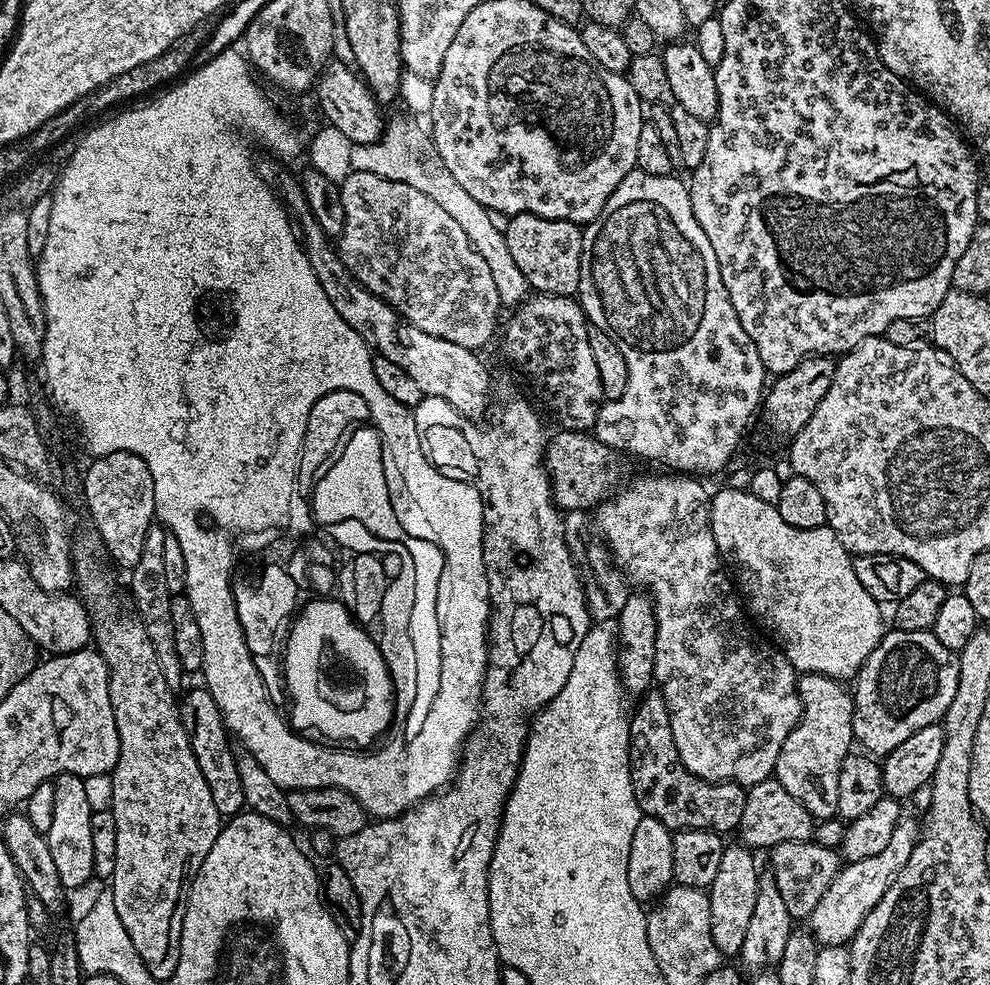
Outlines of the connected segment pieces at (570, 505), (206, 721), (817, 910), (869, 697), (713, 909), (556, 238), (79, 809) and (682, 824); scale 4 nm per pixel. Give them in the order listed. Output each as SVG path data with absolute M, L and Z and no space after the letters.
M560 430L549 439L544 450L544 468L552 484L552 500L564 512L583 512L595 509L621 487L624 464L621 453L598 442L588 430Z
M199 687L190 689L179 701L182 726L188 735L190 750L198 762L198 770L202 770L206 786L210 786L210 798L214 798L214 806L221 817L231 818L245 807L242 781L238 778L238 766L232 753L234 744L228 725L224 723L224 716L218 710L218 702L214 702L207 687Z
M902 818L897 822L894 834L890 834L890 843L879 854L874 854L871 858L862 858L862 862L845 863L841 867L834 882L830 882L830 890L822 894L822 902L814 906L810 917L810 931L821 945L844 946L851 941L862 926L866 914L870 914L870 910L878 906L882 894L886 894L902 866L906 866L921 835L918 824L908 818Z
M931 630L927 632L885 631L878 646L868 655L866 662L854 677L854 703L852 705L852 734L857 745L860 744L865 753L876 758L883 758L894 750L894 746L902 746L910 734L922 730L922 726L930 726L943 721L950 702L954 702L954 690L958 690L957 653L946 650L938 638L934 638Z
M740 842L729 843L722 854L722 863L718 866L718 874L714 877L711 888L707 889L710 898L710 930L714 934L714 942L720 947L725 957L735 957L740 951L742 941L746 938L746 929L750 927L750 917L754 911L754 902L758 899L758 878L761 869L756 868L753 849Z
M523 212L511 217L504 237L518 270L522 270L528 280L529 289L545 296L575 297L579 293L584 241L581 225L571 224L569 220L542 218L538 214Z
M61 772L52 780L54 790L53 818L47 834L50 855L58 869L58 878L66 890L80 888L94 876L94 841L90 835L90 818L92 810L83 786L85 777Z
M659 690L645 692L637 704L640 705L633 712L631 709L628 721L628 765L634 798L638 798L641 813L658 818L658 822L673 830L697 828L721 834L735 833L746 805L745 785L711 784L686 770L678 746L674 746L670 714Z

